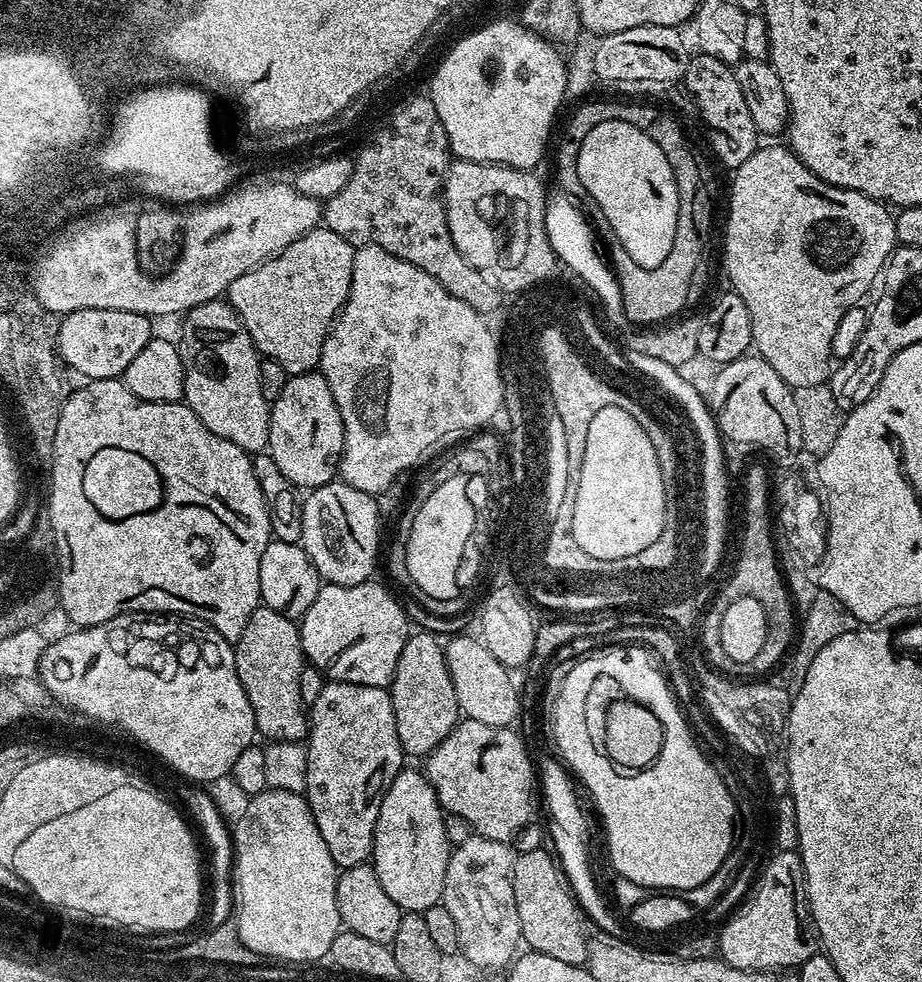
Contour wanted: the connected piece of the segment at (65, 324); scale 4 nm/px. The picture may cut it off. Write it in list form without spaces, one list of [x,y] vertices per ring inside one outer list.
[[[87,308],[67,313],[60,321],[60,331],[57,334],[57,349],[59,359],[69,364],[76,372],[81,372],[88,380],[111,380],[123,377],[126,366],[134,362],[134,354],[146,346],[148,340],[153,339],[153,321],[142,314],[134,314],[126,310],[102,310],[101,308]]]

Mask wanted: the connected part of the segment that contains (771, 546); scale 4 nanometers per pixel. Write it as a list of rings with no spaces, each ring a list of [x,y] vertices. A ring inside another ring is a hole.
[[[750,468],[747,469],[748,499],[744,502],[744,533],[740,536],[740,553],[737,554],[736,564],[731,569],[736,580],[729,576],[727,578],[732,581],[732,588],[744,588],[744,592],[748,592],[746,598],[762,602],[762,610],[766,610],[766,642],[762,642],[762,650],[758,650],[750,668],[751,671],[771,673],[789,655],[793,647],[794,637],[798,632],[798,616],[794,611],[785,573],[782,570],[780,573],[780,564],[776,561],[776,544],[772,541],[773,517],[764,520],[764,481],[770,476],[765,470]]]

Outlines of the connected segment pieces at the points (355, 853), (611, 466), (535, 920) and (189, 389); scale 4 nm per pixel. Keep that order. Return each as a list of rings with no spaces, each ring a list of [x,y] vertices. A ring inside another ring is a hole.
[[[337,680],[325,683],[318,702],[310,705],[306,747],[308,773],[303,795],[316,819],[318,834],[322,834],[326,850],[330,850],[330,858],[340,870],[369,863],[382,798],[406,764],[394,722],[391,691]]]
[[[619,403],[598,410],[586,434],[585,461],[573,508],[574,542],[590,558],[629,558],[662,534],[664,516],[662,470],[649,429],[642,429]]]
[[[543,847],[519,853],[514,862],[514,898],[518,906],[518,922],[523,943],[533,952],[550,954],[558,962],[587,965],[589,921],[576,900],[567,876],[551,851]]]
[[[221,298],[190,309],[183,320],[184,325],[180,328],[180,340],[178,339],[184,371],[183,403],[187,404],[190,411],[199,418],[202,426],[218,434],[218,438],[226,438],[226,442],[234,442],[234,446],[238,446],[243,452],[263,453],[268,446],[270,401],[262,398],[262,389],[258,382],[262,357],[257,352],[239,314],[234,311],[227,299]]]

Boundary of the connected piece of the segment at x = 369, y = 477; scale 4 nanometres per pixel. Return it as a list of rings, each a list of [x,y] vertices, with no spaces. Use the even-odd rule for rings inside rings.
[[[361,244],[356,248],[354,270],[350,278],[350,294],[344,307],[340,310],[338,319],[333,323],[330,334],[324,339],[318,370],[324,375],[330,386],[330,394],[334,394],[338,414],[342,414],[344,453],[340,459],[339,479],[345,484],[354,486],[354,490],[373,494],[379,494],[387,488],[393,487],[397,483],[395,480],[403,472],[418,467],[423,460],[431,461],[433,459],[432,442],[438,436],[442,436],[444,432],[458,432],[460,441],[479,433],[481,428],[478,427],[478,420],[482,416],[478,416],[478,414],[482,412],[482,404],[484,404],[484,388],[504,388],[504,376],[496,368],[496,352],[493,348],[492,337],[485,332],[485,323],[482,322],[480,313],[475,312],[470,306],[466,306],[466,302],[454,298],[454,294],[450,294],[438,281],[430,278],[430,274],[426,274],[426,270],[418,270],[418,266],[382,250],[382,246],[373,244]],[[456,388],[458,388],[458,394],[462,394],[462,396],[458,396],[458,402],[452,396]]]

